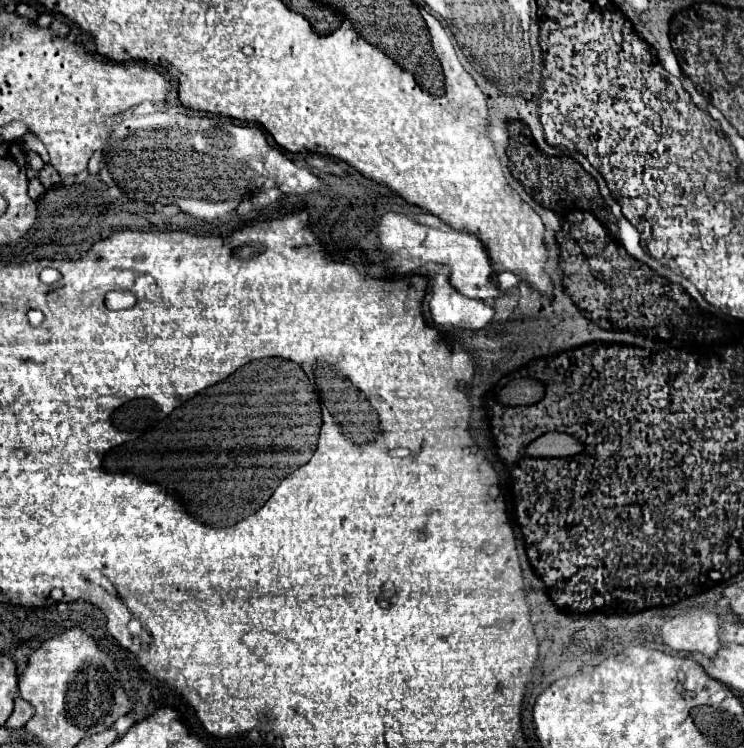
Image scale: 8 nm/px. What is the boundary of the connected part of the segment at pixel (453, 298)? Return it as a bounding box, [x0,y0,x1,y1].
[427,266,493,330]

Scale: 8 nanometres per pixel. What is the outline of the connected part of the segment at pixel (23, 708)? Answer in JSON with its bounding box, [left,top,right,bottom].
[5,698,33,730]

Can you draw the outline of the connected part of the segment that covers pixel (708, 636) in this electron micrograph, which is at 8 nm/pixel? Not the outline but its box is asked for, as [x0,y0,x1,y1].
[661,610,721,658]

